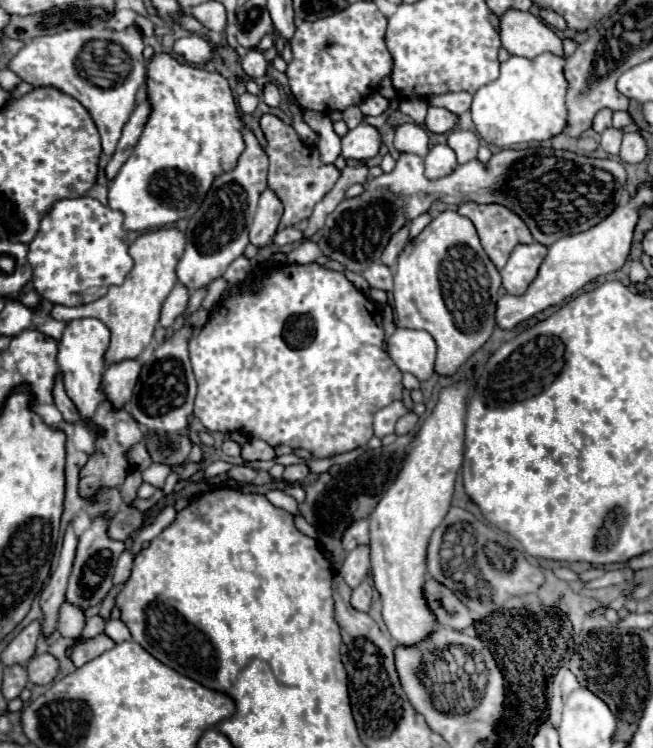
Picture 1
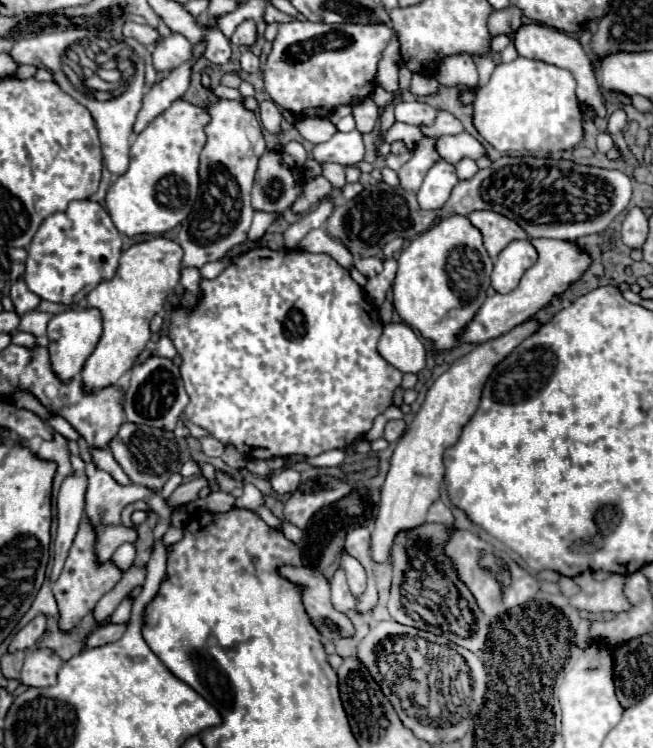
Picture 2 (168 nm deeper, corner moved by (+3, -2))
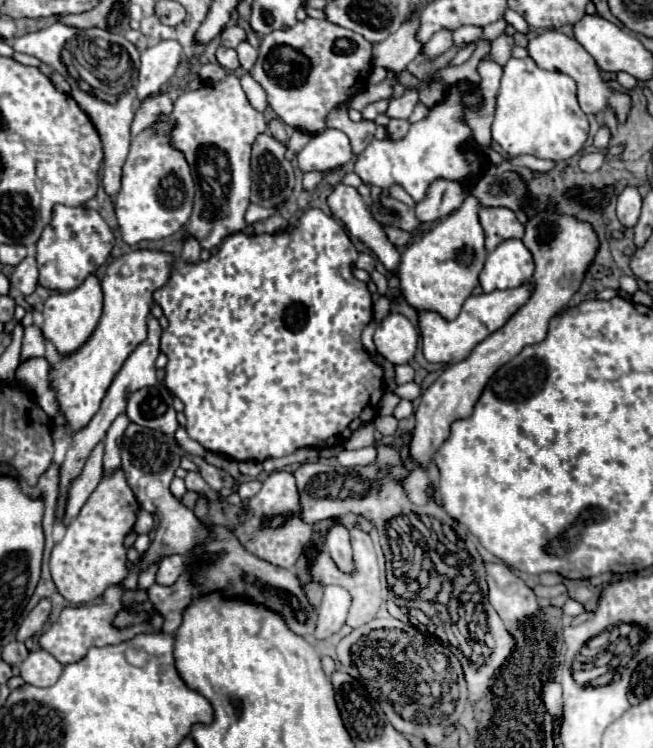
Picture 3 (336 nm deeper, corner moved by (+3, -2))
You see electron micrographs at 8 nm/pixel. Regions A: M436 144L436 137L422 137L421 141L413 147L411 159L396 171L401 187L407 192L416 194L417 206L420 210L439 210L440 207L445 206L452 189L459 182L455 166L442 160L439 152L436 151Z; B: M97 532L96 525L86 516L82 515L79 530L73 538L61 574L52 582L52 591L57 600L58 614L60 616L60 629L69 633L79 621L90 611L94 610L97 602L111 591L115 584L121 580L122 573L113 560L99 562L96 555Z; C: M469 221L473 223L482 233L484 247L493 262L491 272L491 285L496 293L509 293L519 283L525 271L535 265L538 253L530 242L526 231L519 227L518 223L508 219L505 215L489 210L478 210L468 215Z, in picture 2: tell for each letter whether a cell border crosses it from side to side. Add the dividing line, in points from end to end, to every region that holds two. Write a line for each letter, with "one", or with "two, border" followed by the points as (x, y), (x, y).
A: two, border (441, 160), (439, 159), (428, 169), (416, 194)
B: one
C: two, border (527, 238), (513, 240), (494, 260)

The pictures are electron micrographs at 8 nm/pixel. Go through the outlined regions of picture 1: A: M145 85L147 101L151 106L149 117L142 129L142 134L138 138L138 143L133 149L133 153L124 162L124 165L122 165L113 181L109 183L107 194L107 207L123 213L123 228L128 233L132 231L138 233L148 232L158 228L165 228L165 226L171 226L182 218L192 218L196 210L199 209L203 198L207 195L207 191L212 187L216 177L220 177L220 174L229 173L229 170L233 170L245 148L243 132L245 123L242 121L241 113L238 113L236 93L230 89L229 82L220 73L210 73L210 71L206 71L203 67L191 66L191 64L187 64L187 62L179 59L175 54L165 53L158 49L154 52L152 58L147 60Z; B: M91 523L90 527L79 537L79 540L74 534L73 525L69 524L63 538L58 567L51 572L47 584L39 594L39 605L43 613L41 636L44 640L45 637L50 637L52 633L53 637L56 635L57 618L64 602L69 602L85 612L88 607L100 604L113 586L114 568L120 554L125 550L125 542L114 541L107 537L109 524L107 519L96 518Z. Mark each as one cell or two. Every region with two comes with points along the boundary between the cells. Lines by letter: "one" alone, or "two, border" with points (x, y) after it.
A: one
B: two, border (77, 539), (64, 594), (65, 601)

